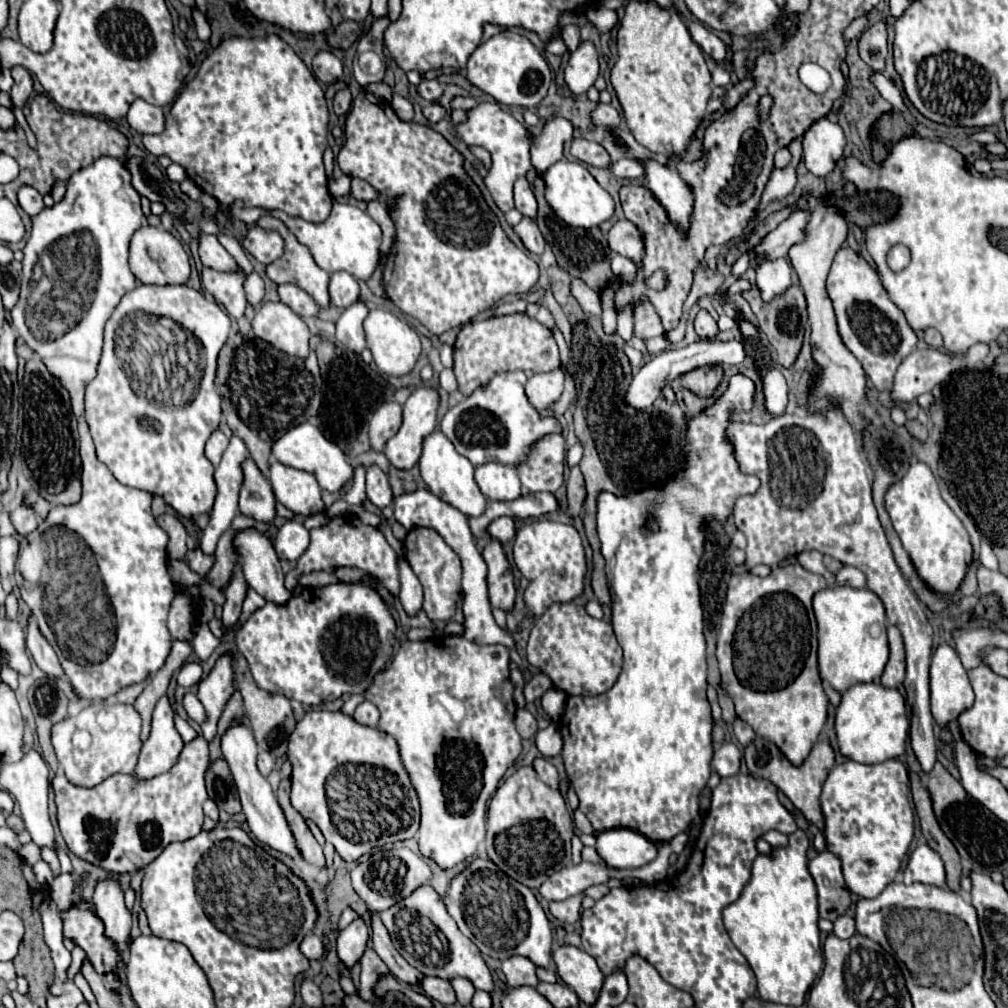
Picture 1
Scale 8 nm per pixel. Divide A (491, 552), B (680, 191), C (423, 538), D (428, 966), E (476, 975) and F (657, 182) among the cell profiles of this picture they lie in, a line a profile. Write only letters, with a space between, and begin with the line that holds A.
A
B F
C
D E

